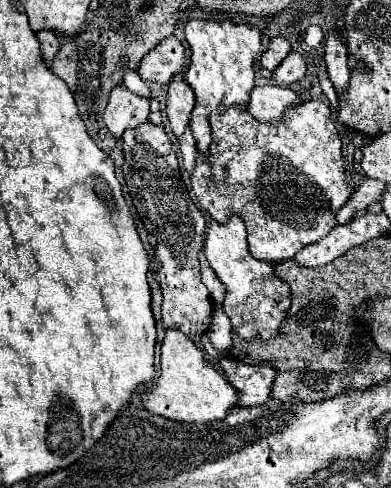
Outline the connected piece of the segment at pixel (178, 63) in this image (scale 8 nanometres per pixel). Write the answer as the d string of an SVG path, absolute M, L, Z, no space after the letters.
M171 35L143 57L143 61L137 67L137 73L143 81L167 83L171 81L171 77L183 73L185 63L185 47L177 37Z

